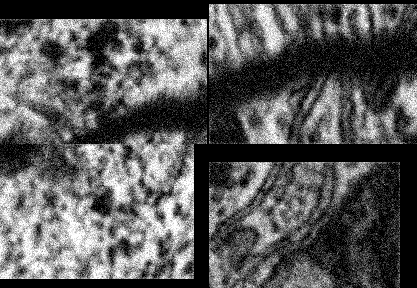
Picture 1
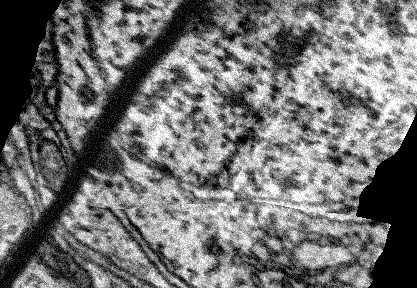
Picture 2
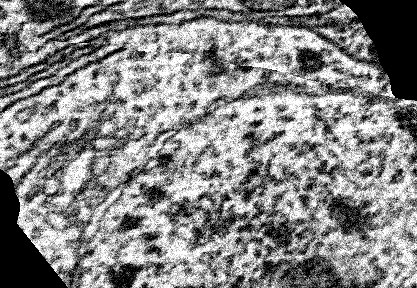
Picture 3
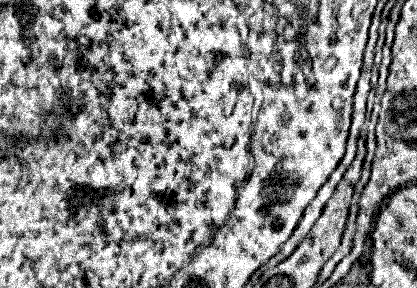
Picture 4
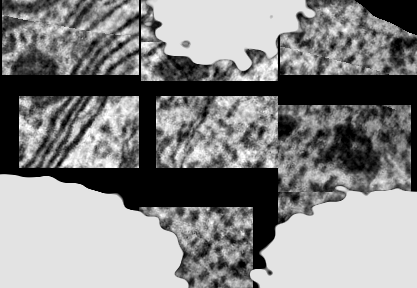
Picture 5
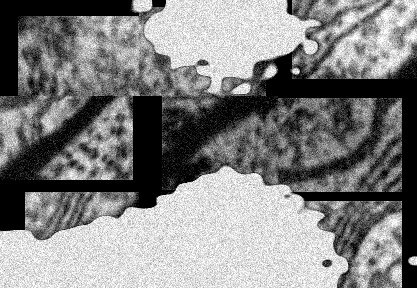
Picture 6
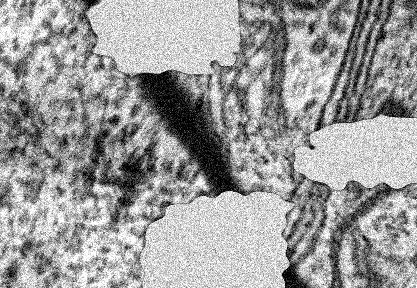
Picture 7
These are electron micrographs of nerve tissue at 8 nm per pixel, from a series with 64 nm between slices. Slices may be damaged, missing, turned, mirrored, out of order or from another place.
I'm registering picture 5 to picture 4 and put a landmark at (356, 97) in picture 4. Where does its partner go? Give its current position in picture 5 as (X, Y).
(93, 110)

